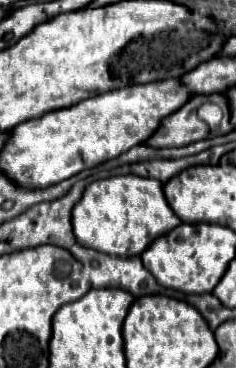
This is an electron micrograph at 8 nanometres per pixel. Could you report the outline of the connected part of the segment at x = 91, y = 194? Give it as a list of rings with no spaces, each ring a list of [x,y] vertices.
[[[134,174],[92,182],[72,210],[76,240],[86,248],[114,256],[140,256],[144,248],[156,240],[156,236],[170,232],[176,224],[182,222],[168,206],[162,192],[162,182]]]

